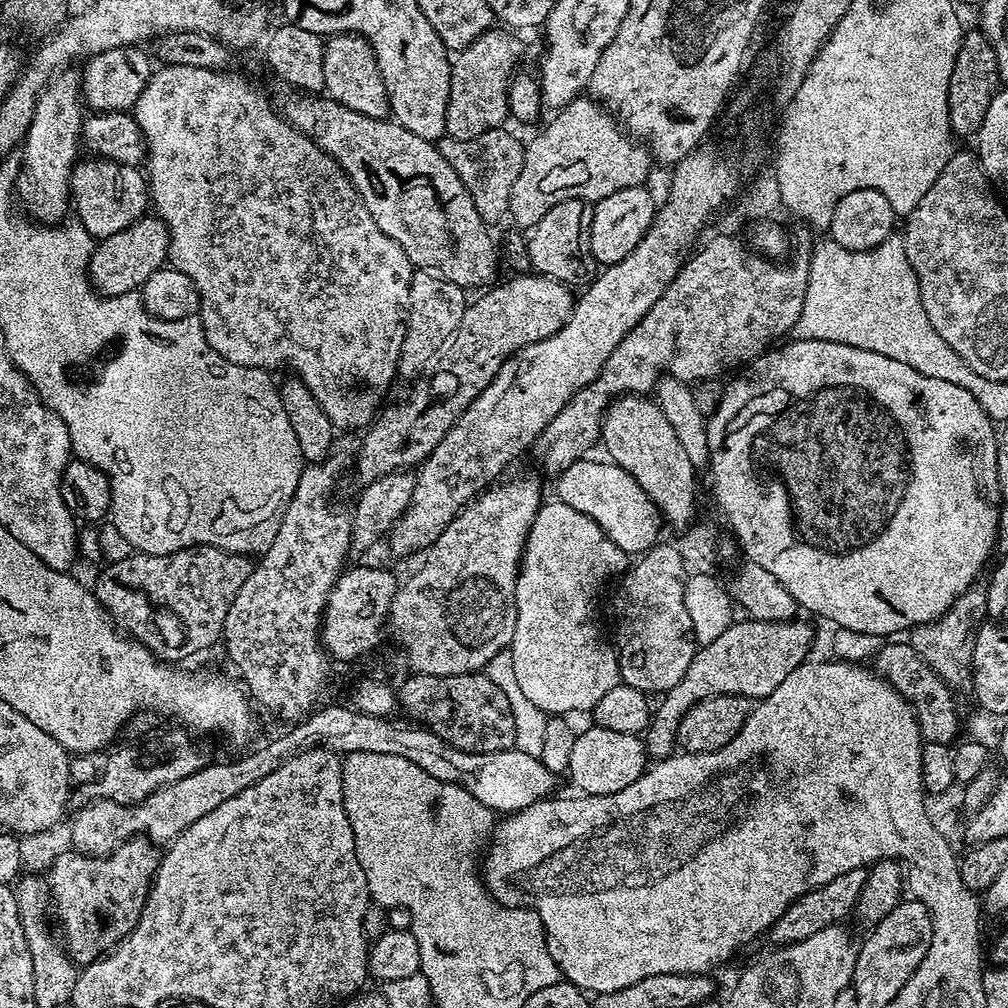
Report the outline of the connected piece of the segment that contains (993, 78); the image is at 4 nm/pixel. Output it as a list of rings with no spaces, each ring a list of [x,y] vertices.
[[[965,31],[961,35],[958,54],[954,58],[954,69],[950,74],[950,86],[947,87],[947,112],[953,135],[973,137],[979,133],[982,119],[1000,86],[997,66],[994,46],[990,46],[983,32]]]

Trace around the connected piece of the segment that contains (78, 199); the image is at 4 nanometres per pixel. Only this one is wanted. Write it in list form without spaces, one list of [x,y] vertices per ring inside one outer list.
[[[99,158],[81,159],[72,169],[74,216],[97,241],[126,230],[146,215],[150,208],[150,193],[145,173],[135,164],[119,164]]]

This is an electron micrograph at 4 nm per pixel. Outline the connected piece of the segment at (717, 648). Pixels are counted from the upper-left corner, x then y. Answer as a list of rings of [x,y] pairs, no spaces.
[[[755,618],[743,619],[737,619],[725,633],[714,638],[714,642],[697,647],[690,667],[686,669],[686,674],[682,674],[682,682],[678,682],[678,686],[663,693],[661,700],[664,701],[660,705],[658,703],[655,705],[650,731],[646,736],[646,752],[649,757],[663,758],[677,751],[680,719],[698,702],[715,696],[744,696],[747,700],[759,702],[764,697],[774,694],[774,690],[778,690],[778,686],[782,686],[782,682],[790,678],[793,670],[809,659],[808,651],[812,648],[812,628],[803,618],[782,622],[766,622]]]

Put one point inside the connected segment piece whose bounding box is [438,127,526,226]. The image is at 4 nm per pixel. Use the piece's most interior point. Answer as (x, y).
(489, 164)

